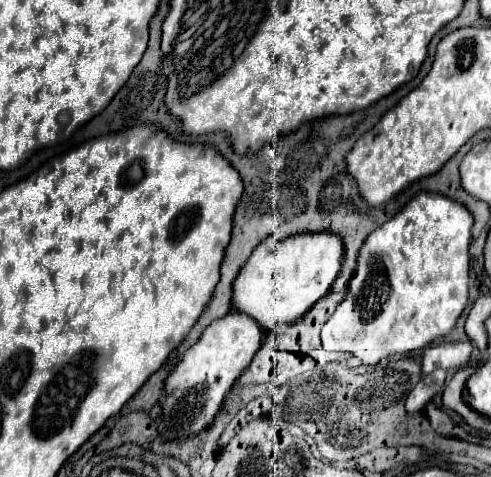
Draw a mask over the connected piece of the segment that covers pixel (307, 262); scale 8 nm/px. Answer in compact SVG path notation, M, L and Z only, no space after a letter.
M305 233L291 235L279 241L273 251L265 249L265 241L255 247L251 259L241 267L233 291L233 307L249 317L253 317L263 329L275 329L277 325L289 325L301 319L321 297L325 297L341 269L343 261L343 241L339 235Z

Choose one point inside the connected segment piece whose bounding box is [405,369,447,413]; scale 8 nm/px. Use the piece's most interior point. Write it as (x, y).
(430, 384)

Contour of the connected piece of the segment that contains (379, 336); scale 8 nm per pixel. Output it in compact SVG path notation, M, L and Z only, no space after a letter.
M419 193L395 217L377 227L359 249L357 269L343 303L321 331L323 349L349 353L359 361L359 365L371 367L381 359L405 355L449 335L469 299L471 225L473 215L465 205L439 193Z

